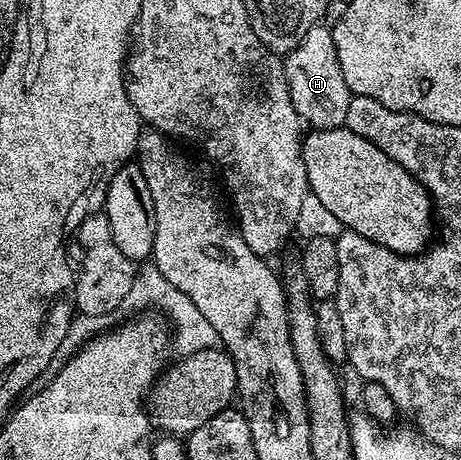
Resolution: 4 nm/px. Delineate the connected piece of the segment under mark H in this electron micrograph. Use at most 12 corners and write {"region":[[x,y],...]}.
{"region":[[331,27],[283,57],[290,98],[312,130],[344,127],[354,94]]}

